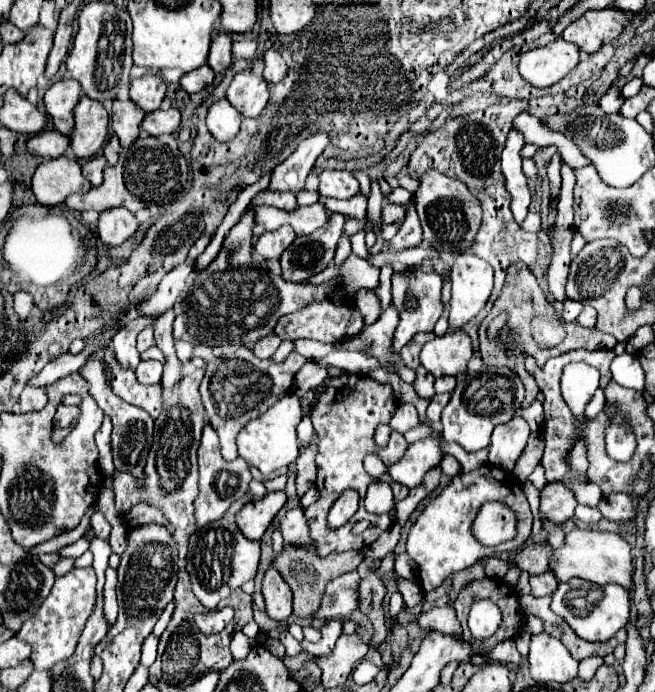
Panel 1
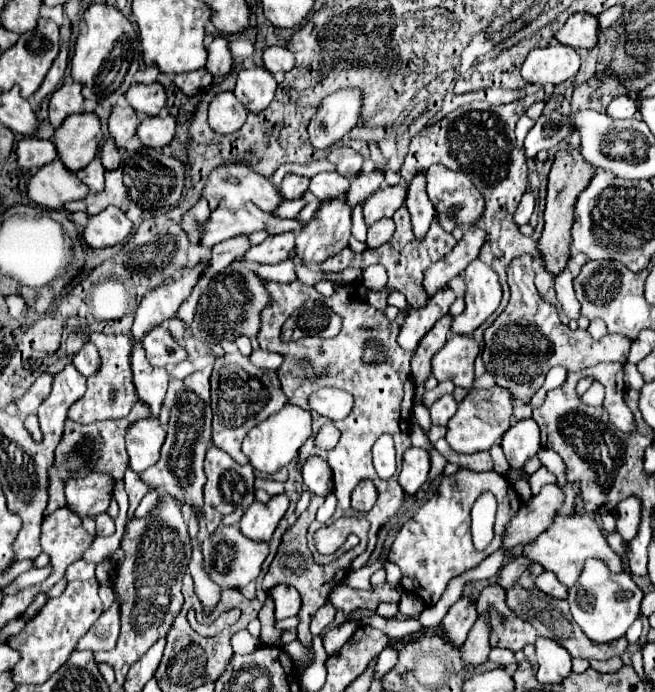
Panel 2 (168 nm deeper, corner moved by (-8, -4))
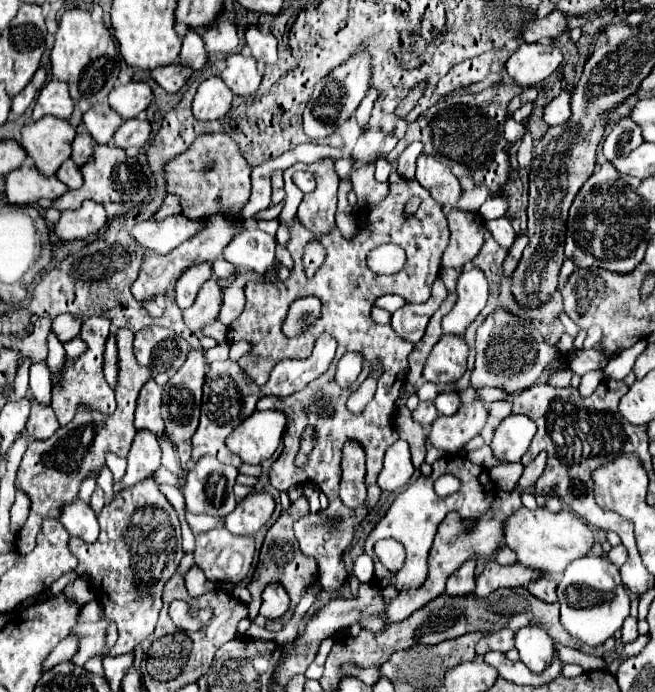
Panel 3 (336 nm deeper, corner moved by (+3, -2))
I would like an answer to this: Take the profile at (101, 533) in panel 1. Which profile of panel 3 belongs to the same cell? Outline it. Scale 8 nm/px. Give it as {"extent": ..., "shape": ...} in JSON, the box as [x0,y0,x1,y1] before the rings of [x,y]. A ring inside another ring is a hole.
{"extent":[58,498,98,544],"shape":[[[80,498],[62,506],[58,520],[70,532],[70,536],[78,536],[78,538],[82,538],[84,542],[90,542],[90,544],[96,542],[96,538],[98,538],[96,514],[90,508],[90,504],[82,502]]]}

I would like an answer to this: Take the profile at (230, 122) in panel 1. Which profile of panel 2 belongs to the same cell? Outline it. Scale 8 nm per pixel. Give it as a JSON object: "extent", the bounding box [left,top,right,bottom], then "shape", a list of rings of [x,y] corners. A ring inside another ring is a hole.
{"extent":[209,92,247,134],"shape":[[[221,92],[209,104],[209,126],[219,134],[237,132],[247,120],[247,110],[233,92]]]}

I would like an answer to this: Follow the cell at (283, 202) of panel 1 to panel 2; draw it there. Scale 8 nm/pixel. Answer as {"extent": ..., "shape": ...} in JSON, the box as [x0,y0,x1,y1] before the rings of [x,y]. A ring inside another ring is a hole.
{"extent":[203,164,283,212],"shape":[[[229,164],[215,168],[209,174],[203,198],[209,202],[211,210],[215,210],[223,200],[249,200],[255,206],[273,212],[283,202],[283,194],[267,178],[253,172],[247,164]]]}

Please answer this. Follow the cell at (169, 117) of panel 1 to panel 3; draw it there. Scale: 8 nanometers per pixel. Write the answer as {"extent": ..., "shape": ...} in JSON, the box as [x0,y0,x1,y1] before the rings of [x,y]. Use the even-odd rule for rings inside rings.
{"extent":[114,118,150,150],"shape":[[[134,118],[134,120],[124,120],[122,126],[114,134],[114,144],[122,150],[126,148],[142,148],[146,146],[150,138],[150,122],[144,118]]]}

